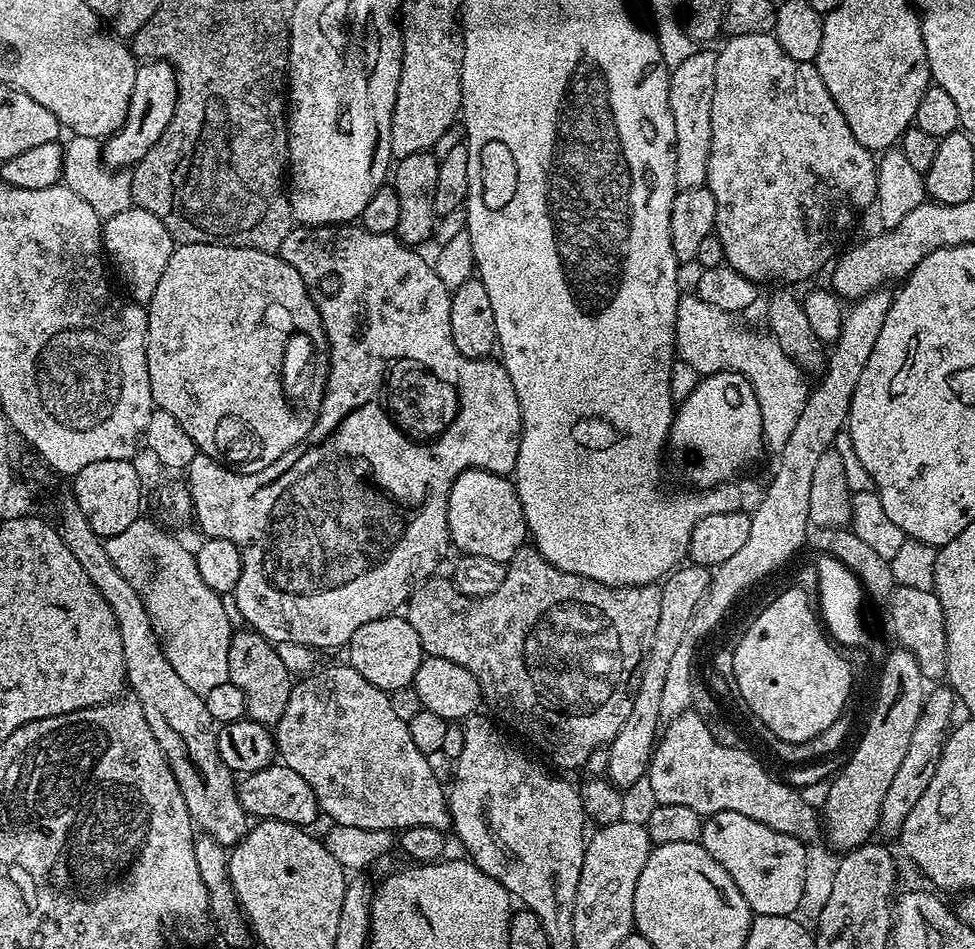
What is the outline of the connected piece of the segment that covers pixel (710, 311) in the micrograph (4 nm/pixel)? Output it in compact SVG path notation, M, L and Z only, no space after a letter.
M695 294L681 295L676 311L676 355L690 362L701 377L715 372L742 374L758 398L758 410L762 410L765 445L779 454L794 431L794 422L798 422L800 411L808 403L810 384L807 384L805 372L782 354L782 346L778 346L773 336L764 330L755 332L736 320L739 319L733 313L718 310Z

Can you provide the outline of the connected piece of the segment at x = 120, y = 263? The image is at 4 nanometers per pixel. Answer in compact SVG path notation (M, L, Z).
M133 206L122 210L122 214L114 213L103 221L102 239L111 267L112 264L116 267L117 274L128 287L127 295L135 303L147 305L154 298L154 290L158 290L158 282L162 278L162 270L166 270L166 262L170 262L174 247L170 230L166 230L166 226L162 226L162 222L158 222L158 218L150 214L150 210Z

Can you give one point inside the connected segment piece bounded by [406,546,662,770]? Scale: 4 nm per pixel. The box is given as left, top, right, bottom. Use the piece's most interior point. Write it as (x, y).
(557, 656)

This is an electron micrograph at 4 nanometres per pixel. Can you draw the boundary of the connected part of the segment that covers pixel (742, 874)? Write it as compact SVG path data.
M719 812L707 817L702 826L700 843L730 874L734 886L742 890L742 898L752 907L753 913L758 916L791 916L796 907L804 900L804 887L808 884L808 852L805 841L796 840L790 834L782 834L778 830L770 830L762 822L754 822L754 818L746 818L746 814L737 812Z

